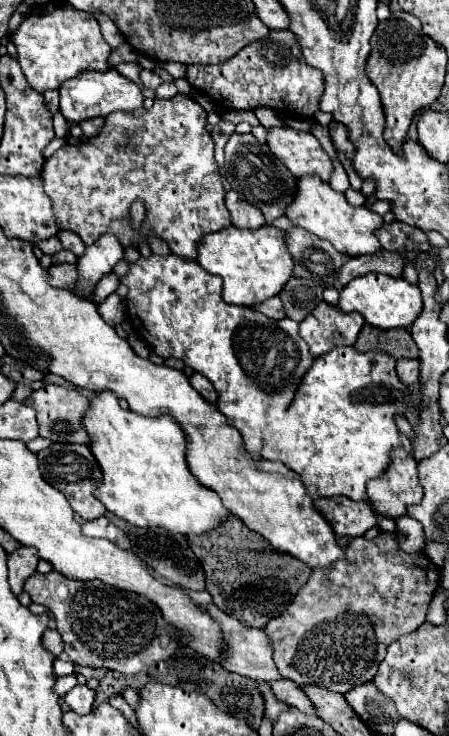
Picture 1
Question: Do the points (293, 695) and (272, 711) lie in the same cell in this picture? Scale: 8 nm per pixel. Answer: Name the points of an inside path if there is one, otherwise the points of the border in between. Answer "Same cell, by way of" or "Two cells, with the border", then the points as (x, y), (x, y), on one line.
Two cells, with the border (267, 681), (267, 685), (271, 688), (272, 694), (275, 695), (275, 697), (277, 697), (280, 702), (285, 702), (289, 705)

